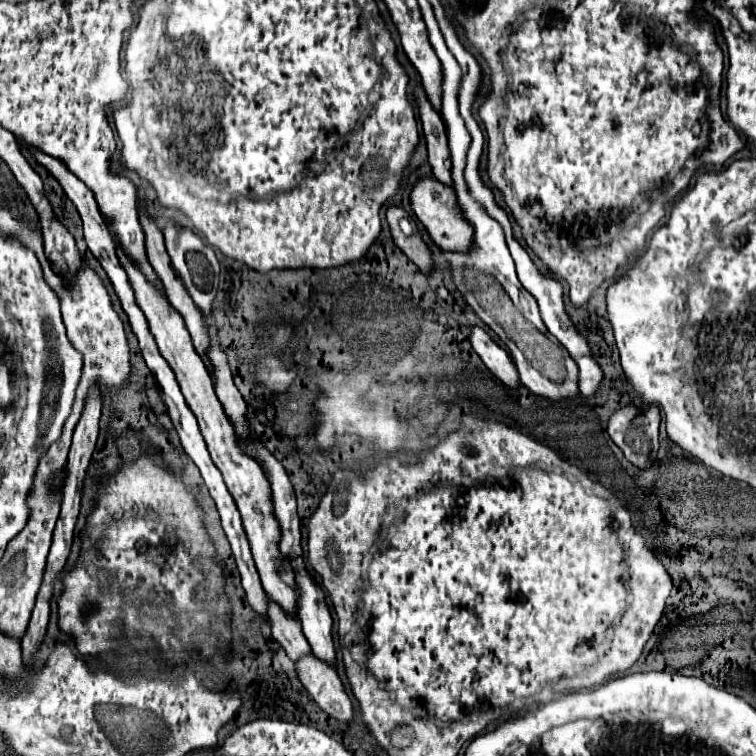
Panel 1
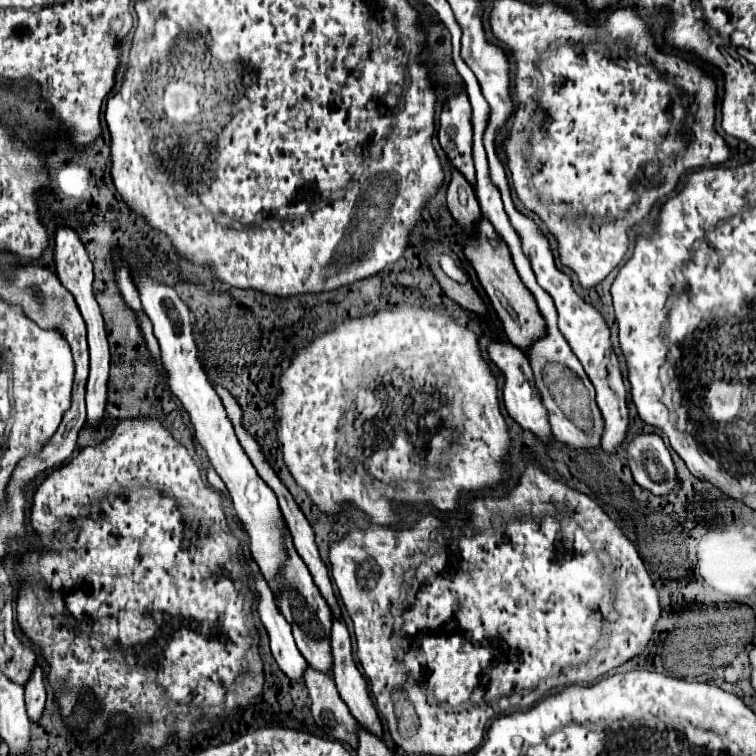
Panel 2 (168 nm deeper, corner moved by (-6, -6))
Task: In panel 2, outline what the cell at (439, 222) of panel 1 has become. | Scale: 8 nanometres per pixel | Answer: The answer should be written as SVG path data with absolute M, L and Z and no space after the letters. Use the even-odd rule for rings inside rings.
M487 218L479 220L477 236L465 240L465 256L471 260L479 276L479 282L487 292L489 302L495 308L503 332L507 334L511 344L523 350L523 346L531 346L535 338L543 338L543 318L539 318L539 308L535 306L535 298L531 298L531 292L523 288L515 264L511 262L511 252L507 250L507 244L503 242L503 238L499 238L499 234L495 234L495 228L491 226L491 222L487 222Z

